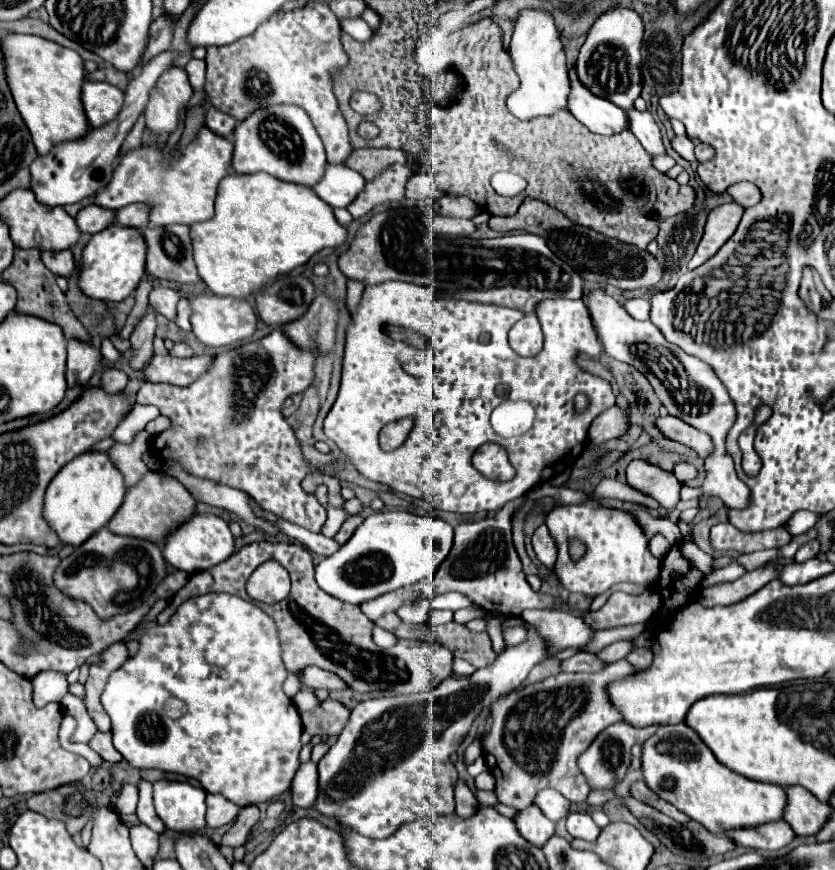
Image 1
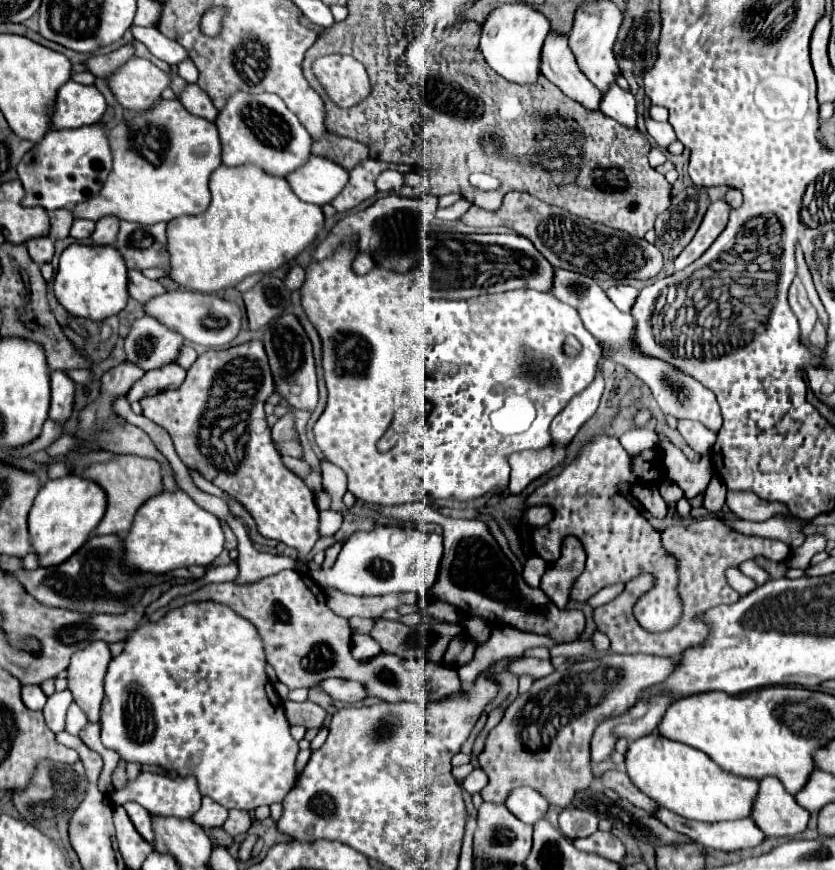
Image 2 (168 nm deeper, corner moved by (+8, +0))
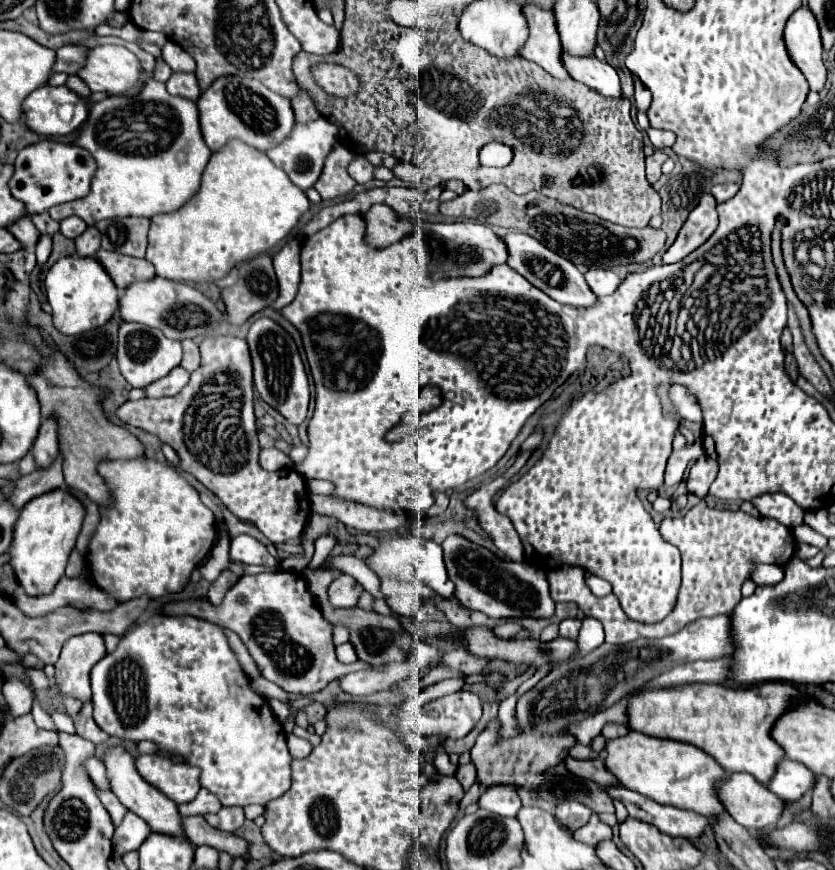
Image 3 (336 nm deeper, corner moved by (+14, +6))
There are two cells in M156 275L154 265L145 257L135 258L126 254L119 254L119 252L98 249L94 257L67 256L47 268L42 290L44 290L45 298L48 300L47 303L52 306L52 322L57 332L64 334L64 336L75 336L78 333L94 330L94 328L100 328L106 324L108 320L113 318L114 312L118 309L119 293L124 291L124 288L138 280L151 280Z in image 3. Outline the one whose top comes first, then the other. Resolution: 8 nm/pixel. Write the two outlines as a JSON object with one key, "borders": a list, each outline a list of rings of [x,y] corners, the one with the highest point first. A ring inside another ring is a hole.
{"borders":[[[[98,249],[94,257],[110,276],[119,292],[138,280],[151,280],[156,276],[154,265],[146,258],[135,258],[119,252]]],[[[67,256],[47,268],[42,284],[45,298],[52,306],[52,322],[58,333],[75,336],[94,330],[113,318],[118,309],[119,291],[104,267],[93,257]]]]}

